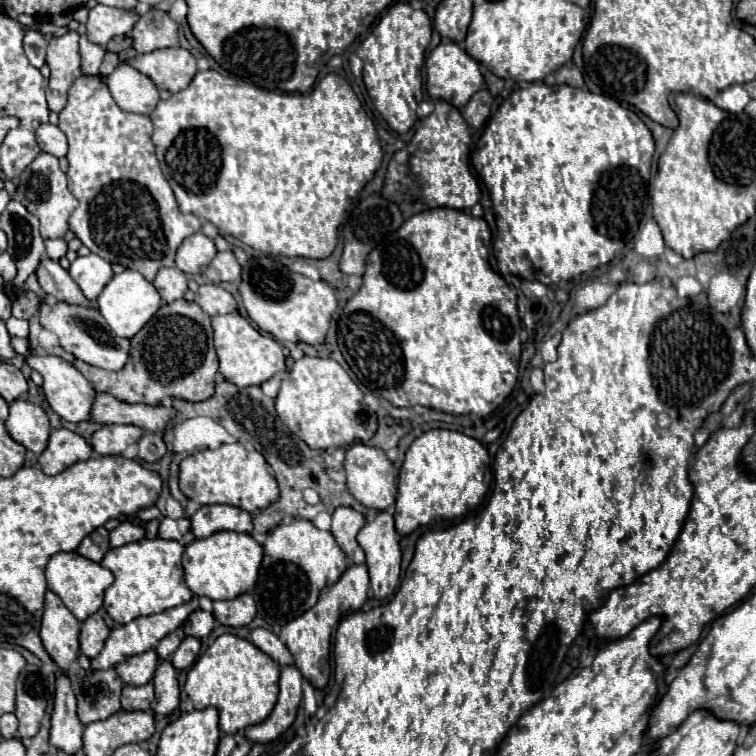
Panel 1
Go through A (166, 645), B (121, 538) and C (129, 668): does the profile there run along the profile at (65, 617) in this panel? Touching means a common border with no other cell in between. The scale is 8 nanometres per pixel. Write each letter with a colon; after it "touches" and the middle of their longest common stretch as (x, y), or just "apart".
A: apart
B: apart
C: apart

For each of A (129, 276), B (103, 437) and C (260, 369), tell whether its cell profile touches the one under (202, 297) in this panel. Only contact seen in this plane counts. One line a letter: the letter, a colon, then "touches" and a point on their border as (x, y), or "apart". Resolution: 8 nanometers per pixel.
A: apart
B: apart
C: touches (223, 314)

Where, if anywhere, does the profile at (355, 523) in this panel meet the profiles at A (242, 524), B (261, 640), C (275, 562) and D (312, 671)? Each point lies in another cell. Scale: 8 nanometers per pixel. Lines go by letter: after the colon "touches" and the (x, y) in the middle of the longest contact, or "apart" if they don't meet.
A: apart
B: apart
C: touches (339, 547)
D: touches (356, 564)

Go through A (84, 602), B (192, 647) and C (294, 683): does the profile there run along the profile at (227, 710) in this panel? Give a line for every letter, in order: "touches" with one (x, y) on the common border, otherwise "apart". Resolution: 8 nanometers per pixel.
A: apart
B: touches (196, 660)
C: touches (273, 707)

